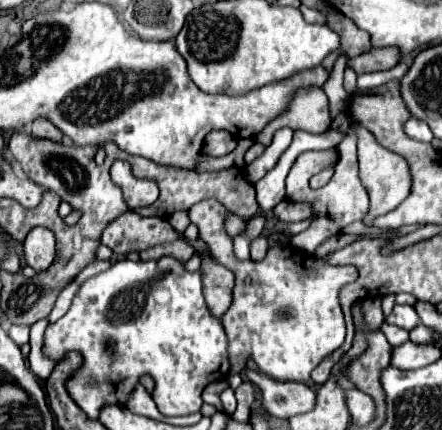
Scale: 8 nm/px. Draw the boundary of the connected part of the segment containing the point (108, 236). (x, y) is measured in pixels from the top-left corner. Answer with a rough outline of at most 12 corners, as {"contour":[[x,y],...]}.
{"contour":[[133,211],[115,219],[101,243],[117,255],[181,239],[161,217]]}

